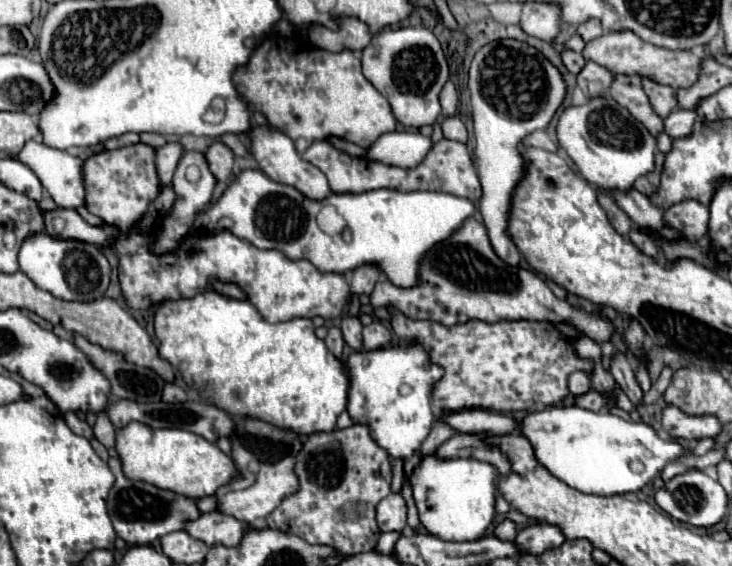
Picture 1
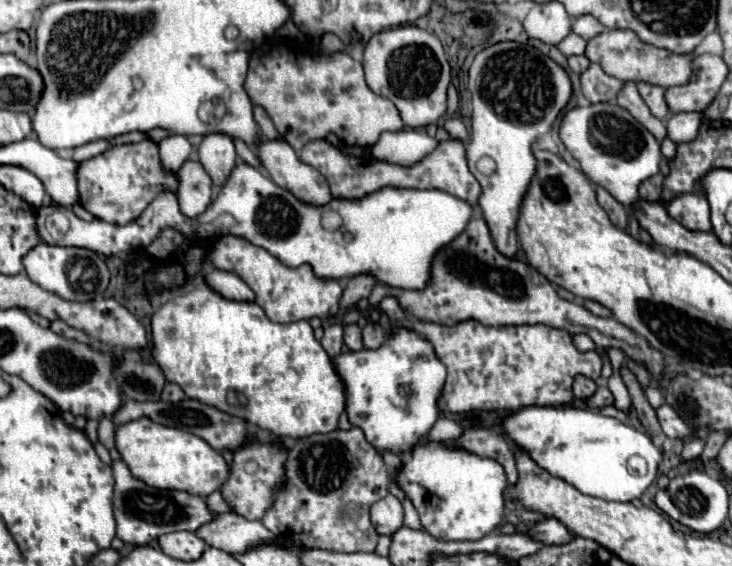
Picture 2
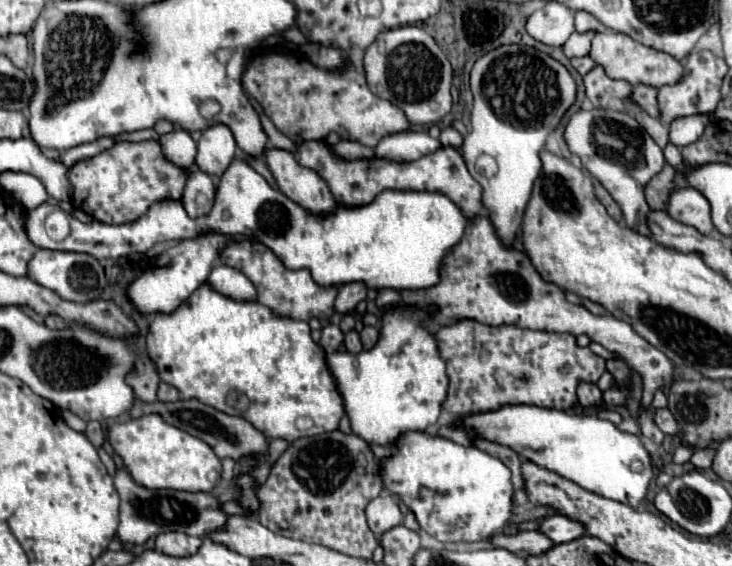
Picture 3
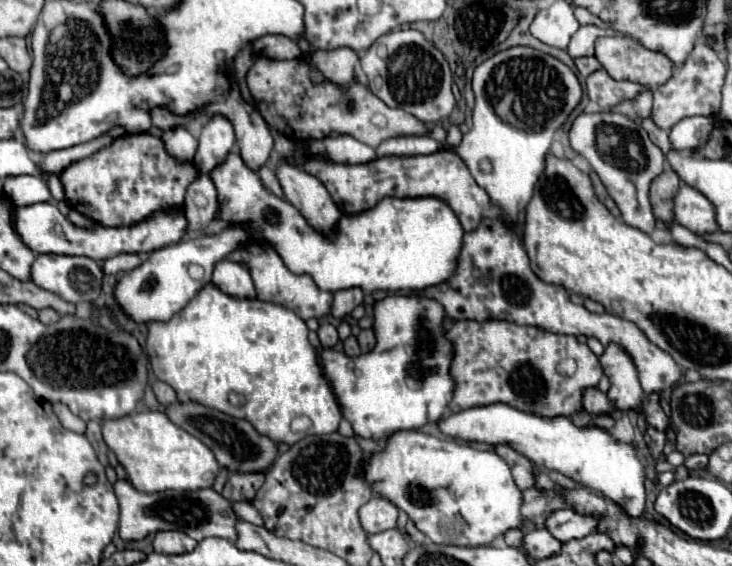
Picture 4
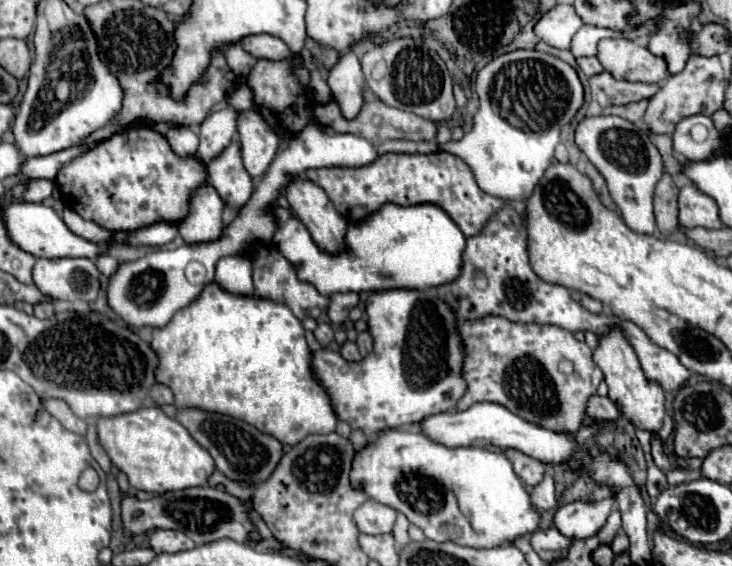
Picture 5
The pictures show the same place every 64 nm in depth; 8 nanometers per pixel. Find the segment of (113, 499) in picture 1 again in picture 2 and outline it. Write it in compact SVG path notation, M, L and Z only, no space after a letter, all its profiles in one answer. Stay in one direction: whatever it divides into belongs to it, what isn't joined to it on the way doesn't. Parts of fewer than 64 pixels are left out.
M122 460L112 462L112 472L116 478L114 498L112 498L112 512L116 518L116 534L126 544L142 546L142 544L148 544L150 540L154 540L162 534L176 532L176 530L194 532L196 528L200 528L206 520L212 520L212 516L214 516L208 510L204 498L190 496L186 492L152 488L152 486L144 484L142 480L134 478Z

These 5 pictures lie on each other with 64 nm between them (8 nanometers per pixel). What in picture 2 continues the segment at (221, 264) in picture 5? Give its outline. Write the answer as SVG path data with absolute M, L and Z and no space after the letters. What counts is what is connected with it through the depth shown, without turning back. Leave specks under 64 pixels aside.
M214 268L206 274L206 284L210 288L214 288L214 292L218 292L230 300L250 300L250 302L254 300L254 292L236 274Z

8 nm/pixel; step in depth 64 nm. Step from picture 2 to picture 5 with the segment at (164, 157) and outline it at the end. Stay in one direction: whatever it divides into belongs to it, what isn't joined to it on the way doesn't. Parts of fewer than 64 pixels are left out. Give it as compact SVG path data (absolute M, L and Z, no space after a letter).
M170 126L164 138L168 140L172 152L178 156L194 156L198 150L198 136L186 126Z

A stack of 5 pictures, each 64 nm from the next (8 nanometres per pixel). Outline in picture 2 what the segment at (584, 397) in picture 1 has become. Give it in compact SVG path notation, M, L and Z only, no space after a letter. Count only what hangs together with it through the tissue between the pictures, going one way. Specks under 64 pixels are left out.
M598 388L590 398L586 398L586 406L594 408L594 410L610 406L610 404L614 404L614 396L608 388Z

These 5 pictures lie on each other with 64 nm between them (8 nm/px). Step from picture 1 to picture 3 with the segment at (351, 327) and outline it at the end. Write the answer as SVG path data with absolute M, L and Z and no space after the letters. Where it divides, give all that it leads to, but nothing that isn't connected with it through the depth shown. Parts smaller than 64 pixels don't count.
M350 330L350 332L346 334L346 338L344 338L344 346L346 346L346 350L348 350L348 352L352 352L352 354L358 354L358 352L362 350L360 334L358 334L356 330Z

